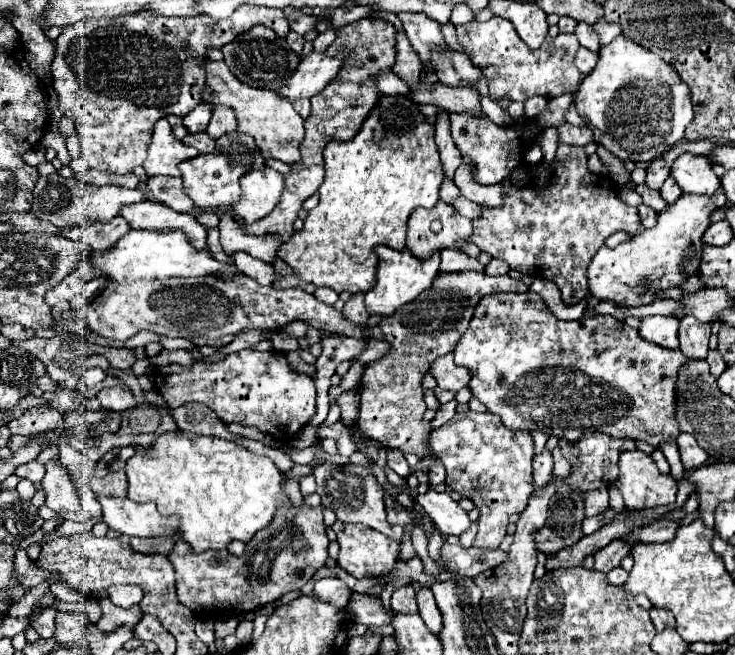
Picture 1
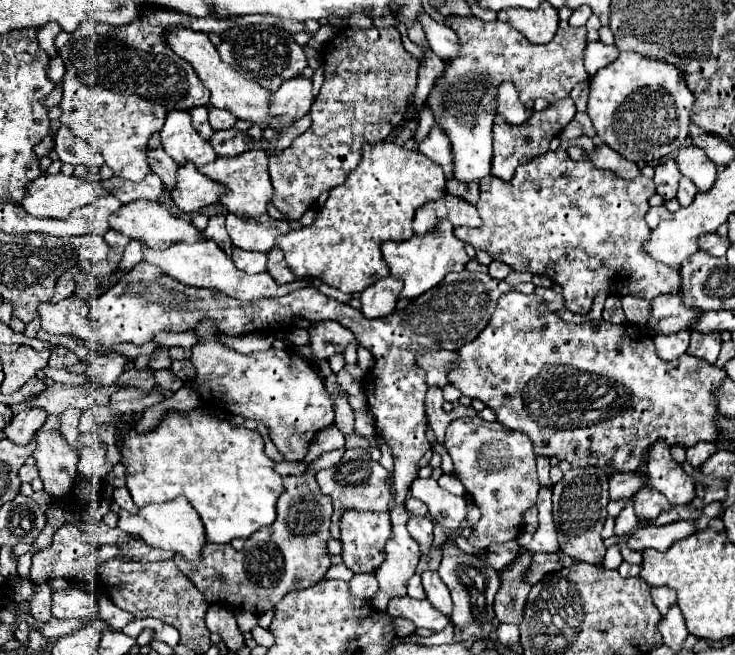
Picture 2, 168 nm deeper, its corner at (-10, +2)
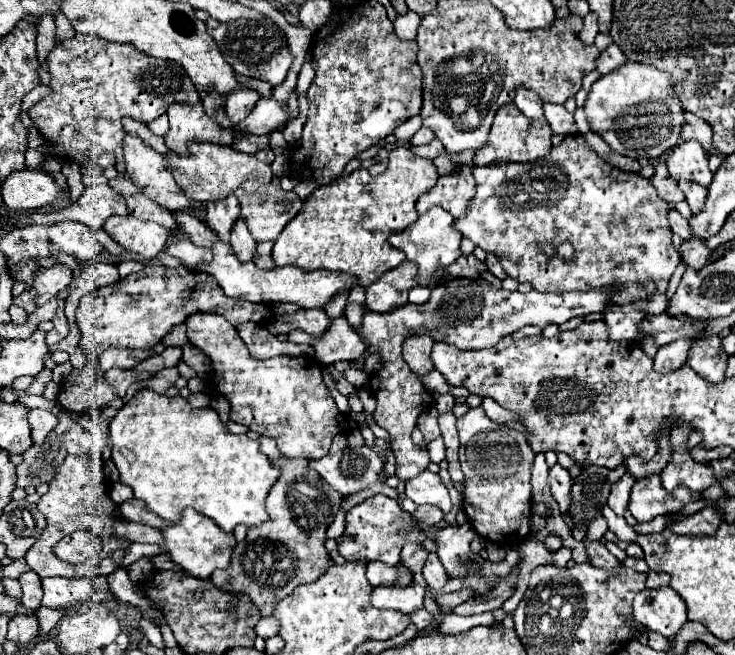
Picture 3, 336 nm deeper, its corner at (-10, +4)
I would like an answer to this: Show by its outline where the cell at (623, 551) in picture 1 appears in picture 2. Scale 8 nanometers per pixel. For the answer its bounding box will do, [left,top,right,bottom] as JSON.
[627,521,695,551]

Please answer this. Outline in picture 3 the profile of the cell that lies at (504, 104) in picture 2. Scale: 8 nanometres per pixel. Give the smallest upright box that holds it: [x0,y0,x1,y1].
[513,87,543,119]

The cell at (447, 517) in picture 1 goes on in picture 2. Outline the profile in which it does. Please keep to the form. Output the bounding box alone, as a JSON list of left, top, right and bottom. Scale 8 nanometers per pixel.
[411,479,467,531]

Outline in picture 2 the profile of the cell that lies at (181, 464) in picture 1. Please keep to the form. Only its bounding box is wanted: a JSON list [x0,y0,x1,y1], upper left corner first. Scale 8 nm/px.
[121,409,283,543]

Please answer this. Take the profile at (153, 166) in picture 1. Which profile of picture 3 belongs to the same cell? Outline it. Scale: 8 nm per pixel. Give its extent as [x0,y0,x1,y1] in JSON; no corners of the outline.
[165,103,233,155]

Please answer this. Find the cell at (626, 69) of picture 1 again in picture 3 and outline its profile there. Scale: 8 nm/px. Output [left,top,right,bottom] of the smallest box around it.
[585,63,683,159]

